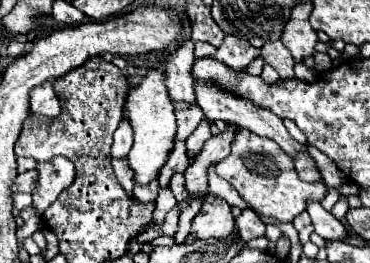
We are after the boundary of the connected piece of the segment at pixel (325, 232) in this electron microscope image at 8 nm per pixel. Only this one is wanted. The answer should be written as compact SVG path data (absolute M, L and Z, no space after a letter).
M311 202L311 206L307 206L307 212L309 212L315 232L319 236L323 236L327 240L337 240L337 242L347 240L349 232L345 230L345 226L331 212L327 212L319 202Z

